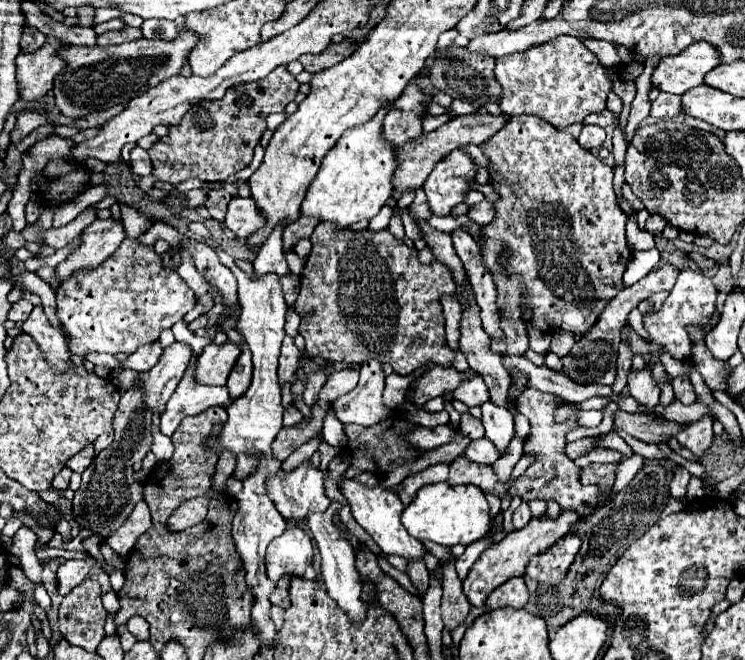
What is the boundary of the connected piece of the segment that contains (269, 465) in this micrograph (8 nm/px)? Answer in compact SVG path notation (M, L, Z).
M260 460L256 472L252 472L252 476L248 476L248 480L244 480L244 488L242 492L236 496L238 500L238 514L232 520L232 538L236 542L236 552L240 554L240 560L244 564L244 572L246 572L246 584L254 596L252 600L252 624L254 624L254 634L260 640L260 644L272 644L276 638L276 626L270 620L270 594L276 590L276 584L266 576L266 548L268 544L280 536L286 530L286 520L280 516L280 512L276 512L276 506L272 504L270 496L268 496L268 486L266 480L268 476L274 476L280 468L278 460Z

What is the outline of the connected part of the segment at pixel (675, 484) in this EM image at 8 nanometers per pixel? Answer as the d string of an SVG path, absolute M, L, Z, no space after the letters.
M678 468L676 470L676 474L674 474L674 478L672 478L672 484L670 484L670 494L672 494L672 498L676 498L676 500L684 500L686 498L686 486L688 486L688 482L690 482L690 472L686 470L686 468Z

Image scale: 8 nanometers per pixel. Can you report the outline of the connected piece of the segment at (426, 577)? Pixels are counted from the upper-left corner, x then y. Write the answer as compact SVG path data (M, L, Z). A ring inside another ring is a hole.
M420 562L420 564L408 564L408 576L414 584L414 588L418 590L418 596L422 598L430 586L430 574L426 570L426 564Z

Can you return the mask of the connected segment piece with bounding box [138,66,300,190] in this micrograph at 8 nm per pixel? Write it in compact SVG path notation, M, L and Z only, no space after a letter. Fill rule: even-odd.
M286 66L274 68L266 78L246 82L236 88L228 88L220 100L204 100L194 104L180 124L168 128L168 134L148 150L152 158L152 174L138 180L144 190L152 188L152 182L184 182L198 178L204 182L220 182L240 172L252 162L254 146L266 130L266 116L272 112L284 112L286 104L298 94L298 80Z

